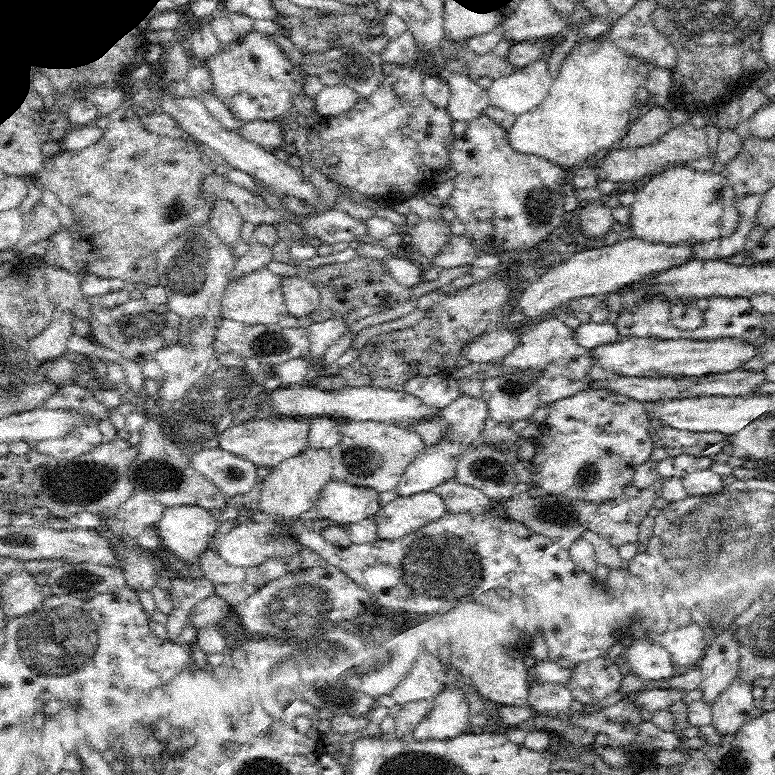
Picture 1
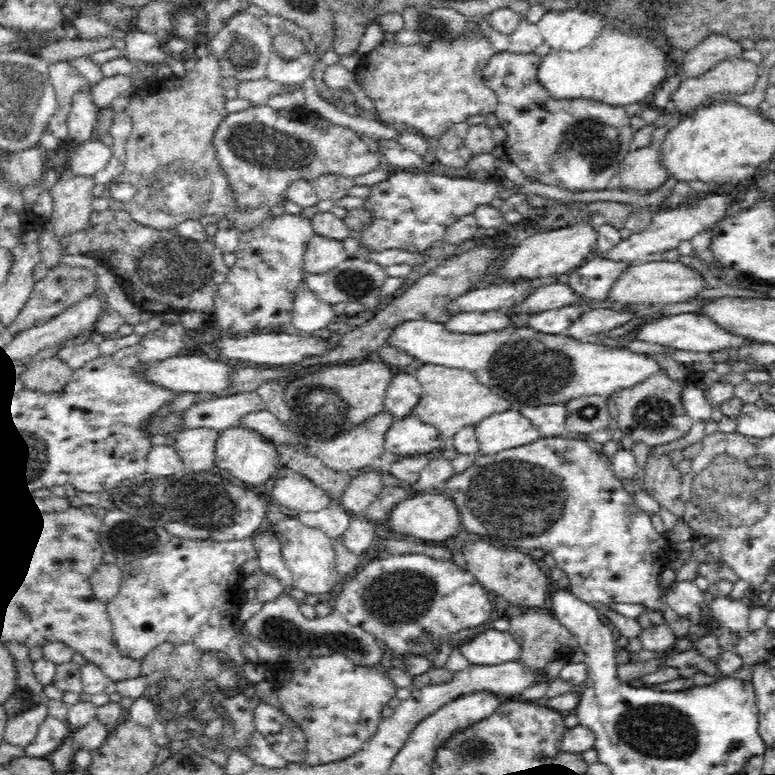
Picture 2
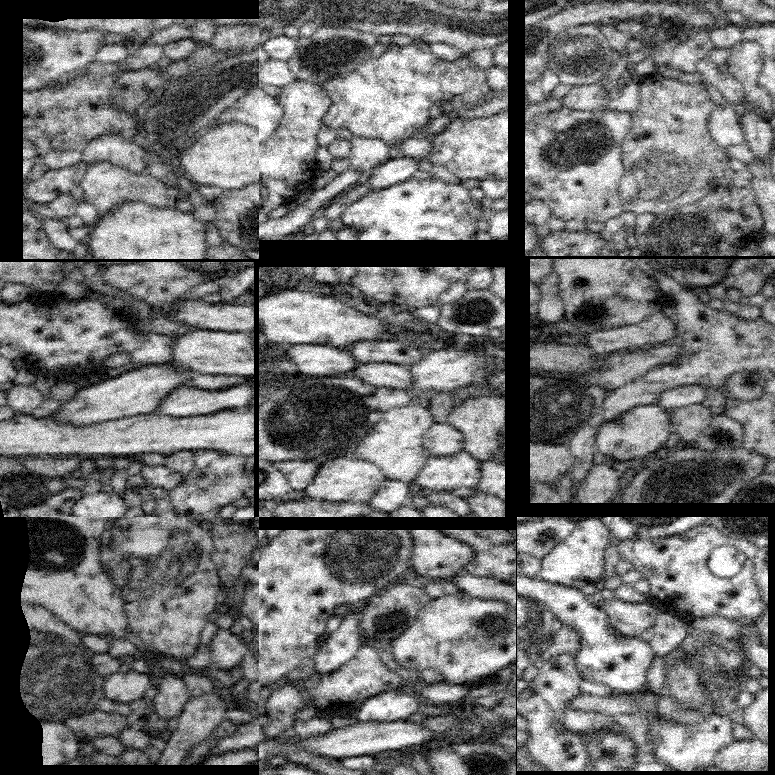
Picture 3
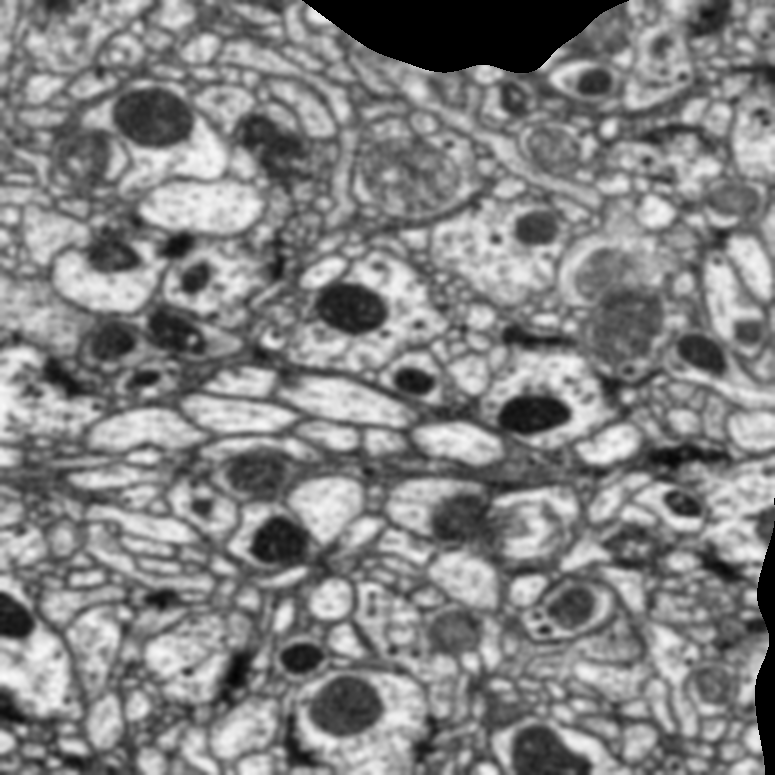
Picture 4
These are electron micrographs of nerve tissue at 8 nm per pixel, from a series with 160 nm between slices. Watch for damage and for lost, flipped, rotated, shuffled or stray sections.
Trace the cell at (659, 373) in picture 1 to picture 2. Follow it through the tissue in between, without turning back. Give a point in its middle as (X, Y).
(645, 283)

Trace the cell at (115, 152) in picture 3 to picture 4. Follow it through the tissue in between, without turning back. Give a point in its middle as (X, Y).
(18, 195)

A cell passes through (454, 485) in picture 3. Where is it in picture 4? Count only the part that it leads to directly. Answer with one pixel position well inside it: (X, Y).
(393, 541)

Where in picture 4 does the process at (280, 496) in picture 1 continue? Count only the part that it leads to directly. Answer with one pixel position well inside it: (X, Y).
(462, 576)

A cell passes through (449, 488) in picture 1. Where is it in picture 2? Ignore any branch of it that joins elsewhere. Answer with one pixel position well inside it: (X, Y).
(550, 420)

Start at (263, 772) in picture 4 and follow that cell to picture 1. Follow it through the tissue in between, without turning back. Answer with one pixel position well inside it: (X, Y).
(428, 678)

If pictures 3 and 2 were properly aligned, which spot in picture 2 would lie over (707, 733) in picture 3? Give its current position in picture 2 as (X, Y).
(201, 747)

